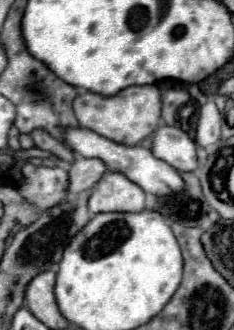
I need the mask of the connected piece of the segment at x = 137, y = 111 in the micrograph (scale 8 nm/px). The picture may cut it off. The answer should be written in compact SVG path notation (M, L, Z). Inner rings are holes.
M130 86L118 92L116 96L104 98L94 92L82 92L74 98L74 114L82 128L94 130L96 134L124 144L138 146L144 138L148 138L160 124L160 92L158 86Z

